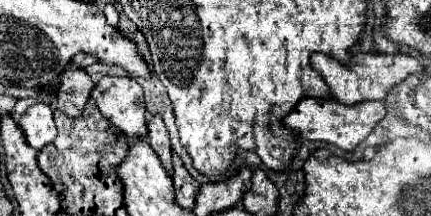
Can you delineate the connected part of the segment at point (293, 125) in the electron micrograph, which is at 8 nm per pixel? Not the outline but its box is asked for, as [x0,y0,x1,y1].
[282,97,388,151]

